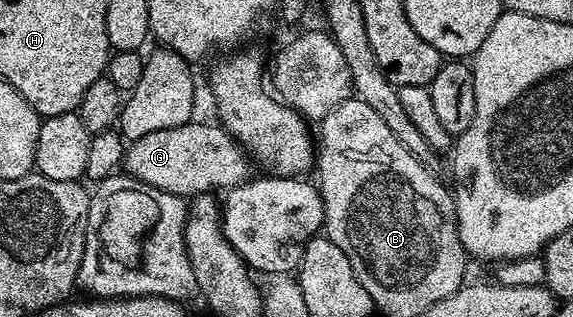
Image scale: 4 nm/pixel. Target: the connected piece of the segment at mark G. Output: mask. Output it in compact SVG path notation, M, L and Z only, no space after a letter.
M193 119L185 125L166 127L166 131L150 131L150 135L142 135L127 146L122 169L127 176L138 179L150 187L158 187L158 191L173 193L185 199L195 199L202 193L215 194L216 189L227 191L236 185L249 180L248 165L250 158L243 145L235 137L225 131L219 123L207 125L204 121Z

